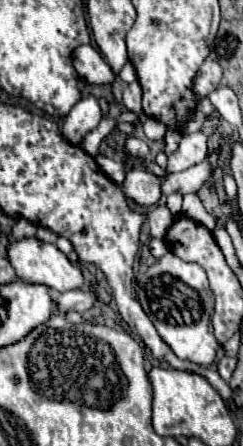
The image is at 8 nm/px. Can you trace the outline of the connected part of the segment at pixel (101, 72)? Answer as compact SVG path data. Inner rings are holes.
M79 46L73 52L73 64L75 70L79 72L81 78L85 78L89 84L113 84L115 82L115 72L111 66L101 58L101 54L93 46Z

